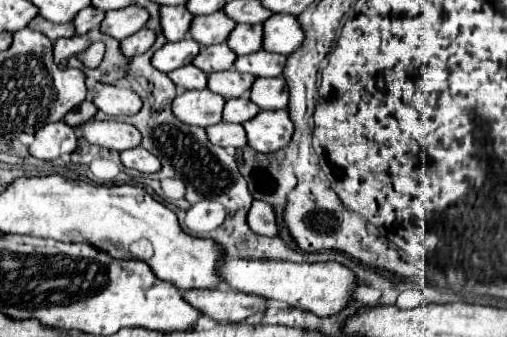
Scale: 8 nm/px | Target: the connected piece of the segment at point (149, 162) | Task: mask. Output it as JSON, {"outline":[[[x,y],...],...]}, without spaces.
{"outline":[[[137,146],[137,148],[131,148],[131,150],[125,150],[121,152],[121,162],[127,166],[127,168],[135,168],[139,172],[145,172],[145,174],[153,174],[153,172],[159,172],[159,158],[151,152],[147,152],[145,148]]]}

